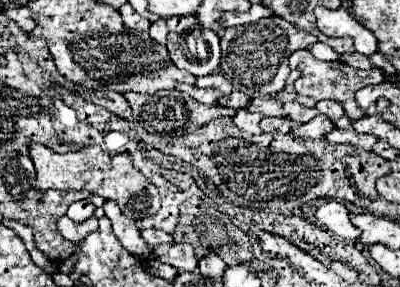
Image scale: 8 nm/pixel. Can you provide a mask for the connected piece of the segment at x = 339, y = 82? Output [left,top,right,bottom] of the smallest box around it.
[294,57,384,121]

